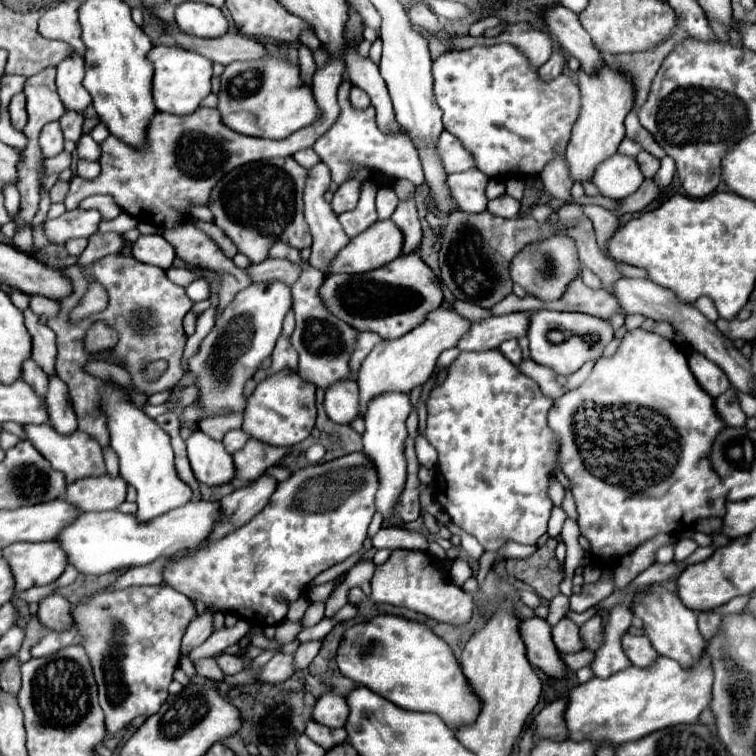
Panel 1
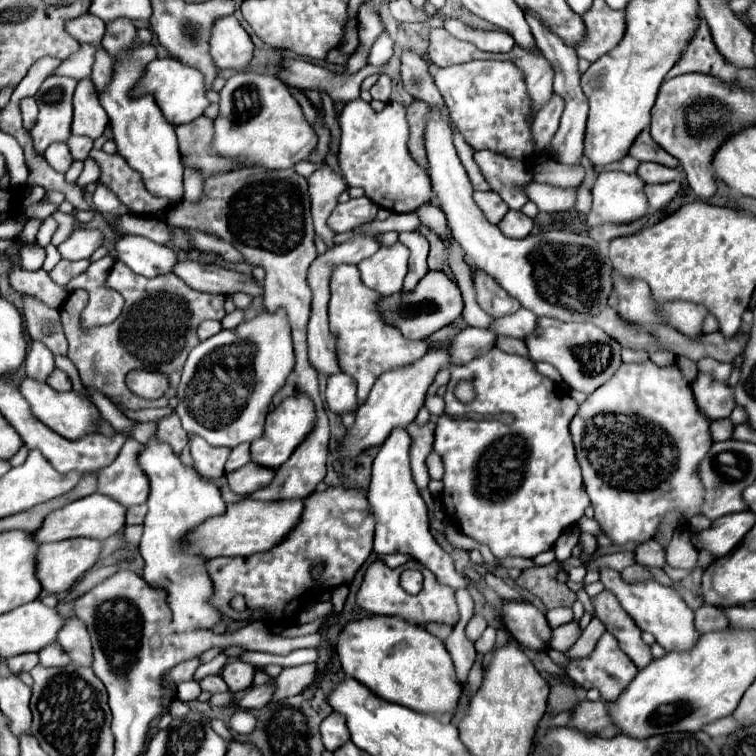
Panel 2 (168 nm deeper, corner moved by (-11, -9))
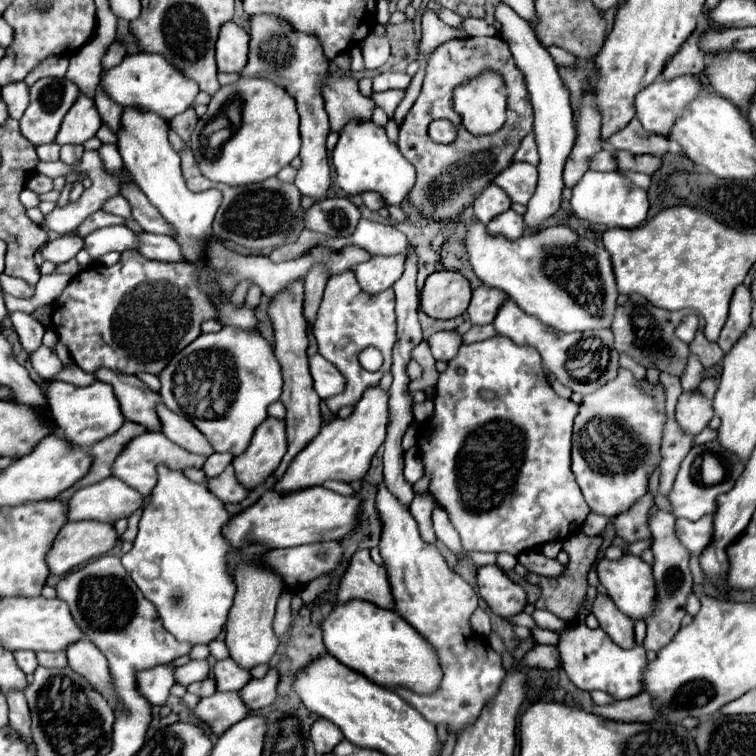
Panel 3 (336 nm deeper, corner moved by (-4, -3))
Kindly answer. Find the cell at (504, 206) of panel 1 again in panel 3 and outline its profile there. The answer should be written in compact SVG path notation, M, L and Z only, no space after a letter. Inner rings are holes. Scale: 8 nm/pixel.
M514 210L500 214L486 226L488 236L504 236L508 240L518 240L524 234L524 220Z

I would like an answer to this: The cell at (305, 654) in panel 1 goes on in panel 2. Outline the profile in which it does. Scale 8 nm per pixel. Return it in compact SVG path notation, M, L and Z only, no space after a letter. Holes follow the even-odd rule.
M301 664L301 666L293 666L293 668L283 668L283 672L275 678L275 698L287 698L287 696L295 696L299 692L303 692L313 680L315 680L315 664Z

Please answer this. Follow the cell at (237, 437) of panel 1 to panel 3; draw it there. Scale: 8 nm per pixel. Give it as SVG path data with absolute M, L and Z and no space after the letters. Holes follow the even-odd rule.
M228 452L208 456L208 460L206 460L206 464L204 464L204 474L206 474L206 478L218 476L230 462L232 462L232 454L228 454Z

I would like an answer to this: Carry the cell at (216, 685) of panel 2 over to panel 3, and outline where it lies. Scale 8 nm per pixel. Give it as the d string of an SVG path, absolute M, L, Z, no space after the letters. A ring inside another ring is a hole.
M206 678L206 680L202 680L202 682L190 684L190 686L188 686L188 692L196 694L196 696L200 696L200 698L206 698L206 696L212 696L212 694L216 692L216 684L214 684L214 680Z

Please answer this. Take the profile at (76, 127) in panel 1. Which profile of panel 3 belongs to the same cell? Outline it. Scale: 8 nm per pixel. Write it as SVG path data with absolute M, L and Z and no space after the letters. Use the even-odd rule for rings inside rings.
M70 144L68 146L62 146L60 160L64 164L68 164L68 166L76 166L82 160L82 152L84 152L82 146L70 146Z

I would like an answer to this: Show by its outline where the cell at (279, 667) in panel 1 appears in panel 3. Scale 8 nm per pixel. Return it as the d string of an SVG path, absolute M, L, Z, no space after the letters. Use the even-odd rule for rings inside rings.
M216 692L210 698L202 698L194 708L194 714L216 736L222 736L230 726L248 716L248 708L244 708L238 692Z

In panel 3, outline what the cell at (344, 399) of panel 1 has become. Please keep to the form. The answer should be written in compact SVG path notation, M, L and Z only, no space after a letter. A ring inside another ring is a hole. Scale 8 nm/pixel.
M320 354L310 356L310 374L314 378L314 390L322 400L336 396L344 390L344 378L336 370L334 364L330 364L326 358Z

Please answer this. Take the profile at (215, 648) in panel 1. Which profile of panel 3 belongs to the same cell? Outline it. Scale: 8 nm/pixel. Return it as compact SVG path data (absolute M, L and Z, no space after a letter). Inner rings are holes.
M194 660L194 662L188 662L180 668L176 668L174 672L174 680L182 686L188 686L192 682L198 682L198 680L204 680L208 676L208 662L206 660Z

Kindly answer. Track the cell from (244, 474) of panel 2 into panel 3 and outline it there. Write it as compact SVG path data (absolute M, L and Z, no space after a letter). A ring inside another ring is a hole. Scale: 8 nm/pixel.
M228 466L220 476L206 480L206 488L224 504L242 502L248 496L248 490L242 488L234 478L234 468Z

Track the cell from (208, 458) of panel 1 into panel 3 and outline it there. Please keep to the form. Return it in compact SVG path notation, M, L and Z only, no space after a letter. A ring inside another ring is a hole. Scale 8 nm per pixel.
M164 404L156 406L156 414L158 414L160 424L162 424L160 430L166 438L180 444L188 452L196 452L196 454L204 454L204 456L212 454L212 446L208 444L204 434L200 430L196 430L192 426L192 422L188 422L184 416L170 412Z

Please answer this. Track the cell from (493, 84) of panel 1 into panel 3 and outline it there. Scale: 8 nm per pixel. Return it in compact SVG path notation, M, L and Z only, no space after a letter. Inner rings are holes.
M486 72L480 80L470 80L454 92L454 108L462 116L462 126L472 134L492 134L506 120L506 92L500 76Z

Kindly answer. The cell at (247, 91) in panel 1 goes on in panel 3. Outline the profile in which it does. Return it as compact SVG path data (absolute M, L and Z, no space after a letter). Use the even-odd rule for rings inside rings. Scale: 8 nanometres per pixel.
M240 78L238 82L230 86L222 86L216 92L212 102L208 104L208 112L198 120L198 126L192 132L190 148L196 156L202 176L212 182L222 182L228 186L248 186L248 184L264 182L276 176L300 152L296 102L288 92L284 92L284 88L274 86L270 80Z

